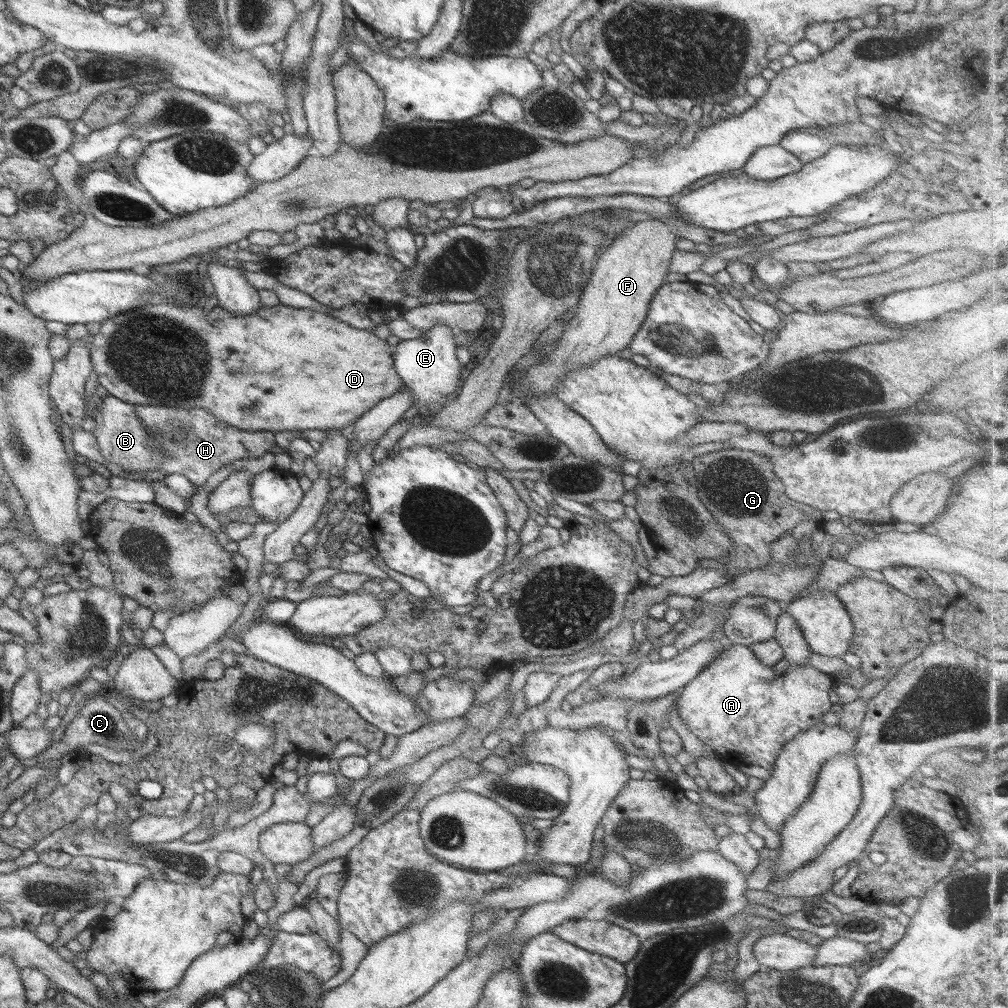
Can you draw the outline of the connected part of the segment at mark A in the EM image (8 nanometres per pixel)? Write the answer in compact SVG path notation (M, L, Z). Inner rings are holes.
M728 643L718 658L679 690L674 706L685 728L704 746L708 746L720 762L728 762L734 766L761 766L770 770L777 753L788 740L821 721L821 716L832 704L830 690L831 680L828 675L807 663L787 667L784 673L775 675L773 667L765 666L748 647Z

